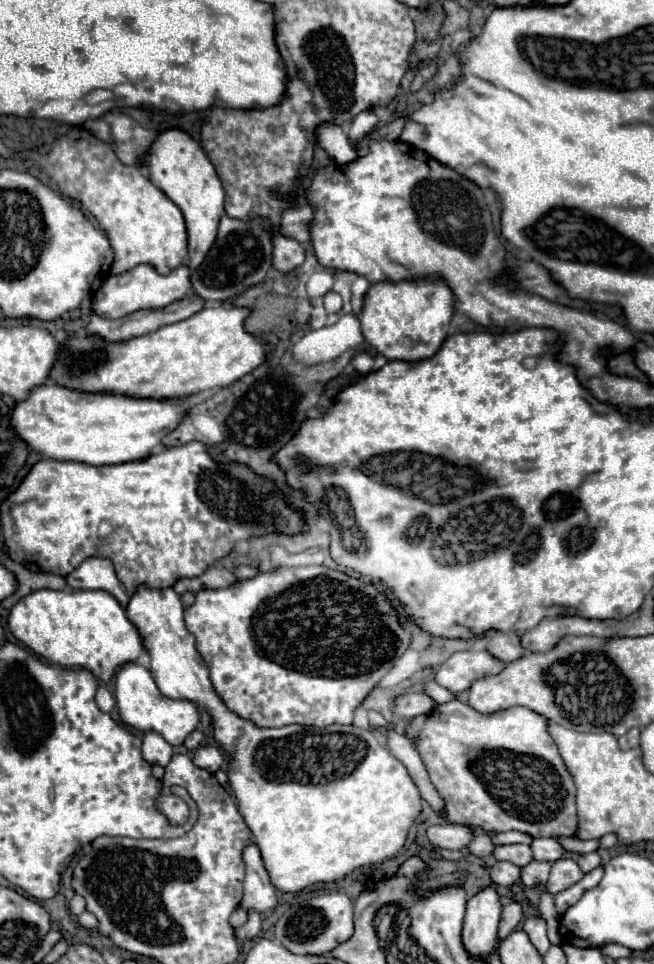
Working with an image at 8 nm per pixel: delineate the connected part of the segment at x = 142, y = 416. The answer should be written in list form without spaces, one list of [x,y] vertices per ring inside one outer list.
[[[42,384],[26,400],[14,404],[10,430],[44,458],[104,466],[146,458],[178,426],[182,414],[184,406],[180,400],[162,402],[112,394],[84,394],[56,384]]]

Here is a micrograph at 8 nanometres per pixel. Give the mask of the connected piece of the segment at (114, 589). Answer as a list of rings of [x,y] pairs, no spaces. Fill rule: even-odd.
[[[98,556],[86,558],[72,574],[68,574],[66,582],[74,590],[102,588],[102,590],[110,592],[122,606],[126,606],[126,602],[128,602],[128,594],[124,590],[122,582],[116,578],[114,564],[108,558],[98,558]]]

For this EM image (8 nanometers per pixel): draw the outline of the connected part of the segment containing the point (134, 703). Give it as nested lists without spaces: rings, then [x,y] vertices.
[[[136,662],[124,664],[120,668],[120,672],[116,674],[114,696],[116,696],[116,706],[120,710],[120,720],[126,726],[136,728],[140,732],[158,732],[172,746],[180,746],[184,742],[184,738],[196,728],[196,724],[200,720],[196,704],[162,696],[152,674],[150,674],[150,670],[136,664]]]

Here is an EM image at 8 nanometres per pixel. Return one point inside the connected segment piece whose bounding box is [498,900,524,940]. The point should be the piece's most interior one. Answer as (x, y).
(512, 914)

